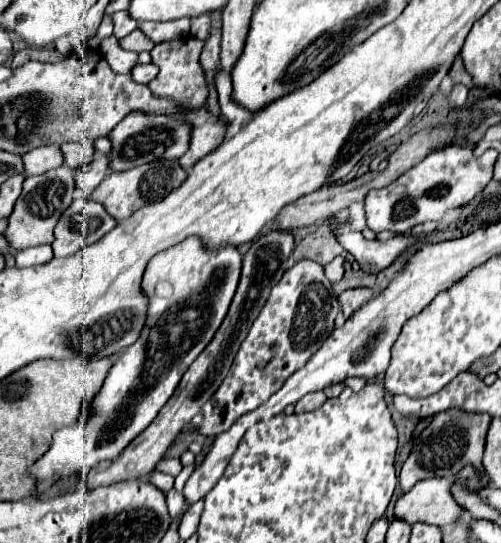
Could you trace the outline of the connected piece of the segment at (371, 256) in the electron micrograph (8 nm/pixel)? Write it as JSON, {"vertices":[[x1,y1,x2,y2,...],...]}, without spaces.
{"vertices":[[331,219,329,223,333,235,341,243,341,247,355,257,359,267,369,273,377,273,385,267,389,267,403,249,407,249,411,243,417,241,417,237,393,237,389,241,367,241,361,231,353,231,349,223,335,223]]}

